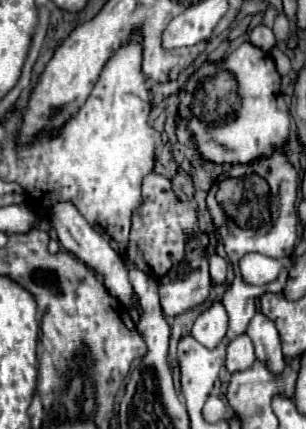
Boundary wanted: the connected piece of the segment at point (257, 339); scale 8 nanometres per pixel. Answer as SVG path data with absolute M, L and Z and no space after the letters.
M256 312L254 318L248 324L246 334L252 338L254 348L256 348L256 358L266 364L266 368L274 374L280 376L284 372L284 356L280 350L280 336L272 320L268 320L262 312Z

